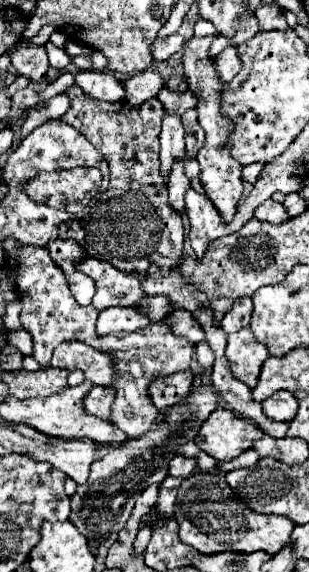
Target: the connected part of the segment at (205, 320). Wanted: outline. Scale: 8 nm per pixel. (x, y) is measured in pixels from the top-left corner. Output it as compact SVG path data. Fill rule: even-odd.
M79 86L69 88L67 96L73 100L69 112L61 118L63 122L67 122L69 126L77 128L97 150L102 154L111 168L111 182L109 188L101 194L101 200L97 204L93 204L91 208L91 216L83 218L83 220L71 220L59 226L59 238L73 238L77 242L81 242L81 246L85 246L85 252L91 258L99 258L103 262L109 262L113 266L117 266L117 270L125 270L129 274L145 274L145 282L141 284L145 294L155 296L155 294L163 294L167 298L171 298L173 308L183 308L189 310L199 324L205 328L207 332L207 344L211 346L211 350L215 352L215 364L213 364L213 388L215 392L229 404L231 410L239 412L241 416L253 420L257 426L261 426L261 430L273 438L285 438L287 436L287 428L289 422L273 422L271 418L267 418L261 410L259 402L253 402L251 396L251 388L245 386L241 380L233 378L231 366L225 358L225 346L227 346L227 334L213 322L213 310L209 306L209 298L205 298L205 294L201 290L197 290L193 284L187 284L183 278L181 280L171 280L177 276L177 264L181 264L181 252L183 252L183 222L181 216L169 206L167 200L167 186L161 180L160 159L159 159L159 134L161 132L161 118L163 118L163 106L157 98L143 102L141 106L129 106L127 102L101 102L95 98L85 96L85 92Z

